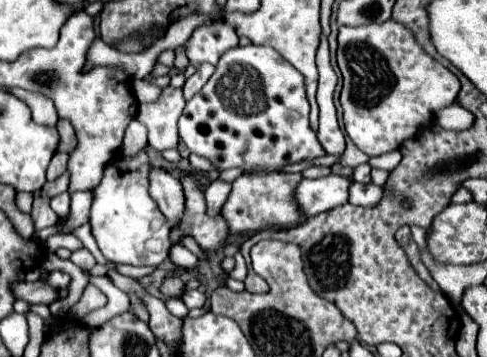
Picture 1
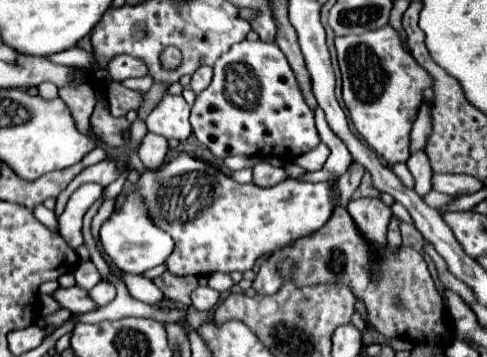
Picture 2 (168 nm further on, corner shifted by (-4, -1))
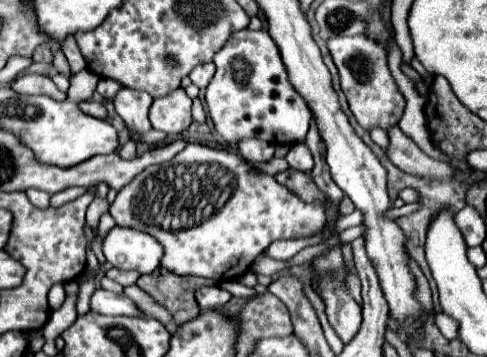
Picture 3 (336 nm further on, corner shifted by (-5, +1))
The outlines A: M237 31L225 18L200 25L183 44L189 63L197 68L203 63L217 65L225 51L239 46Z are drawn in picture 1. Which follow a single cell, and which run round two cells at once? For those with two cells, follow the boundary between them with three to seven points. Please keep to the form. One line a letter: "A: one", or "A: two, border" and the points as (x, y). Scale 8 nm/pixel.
A: one

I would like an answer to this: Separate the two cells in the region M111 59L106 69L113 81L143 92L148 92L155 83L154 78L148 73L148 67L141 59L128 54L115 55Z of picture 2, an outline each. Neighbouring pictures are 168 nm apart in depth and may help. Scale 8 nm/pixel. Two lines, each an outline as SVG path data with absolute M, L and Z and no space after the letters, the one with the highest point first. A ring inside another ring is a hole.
M119 54L111 58L106 69L113 81L121 83L128 78L139 78L148 75L148 67L136 57Z
M151 75L142 76L139 78L128 78L121 81L120 84L132 90L141 90L143 92L148 92L149 88L155 83L154 78Z

